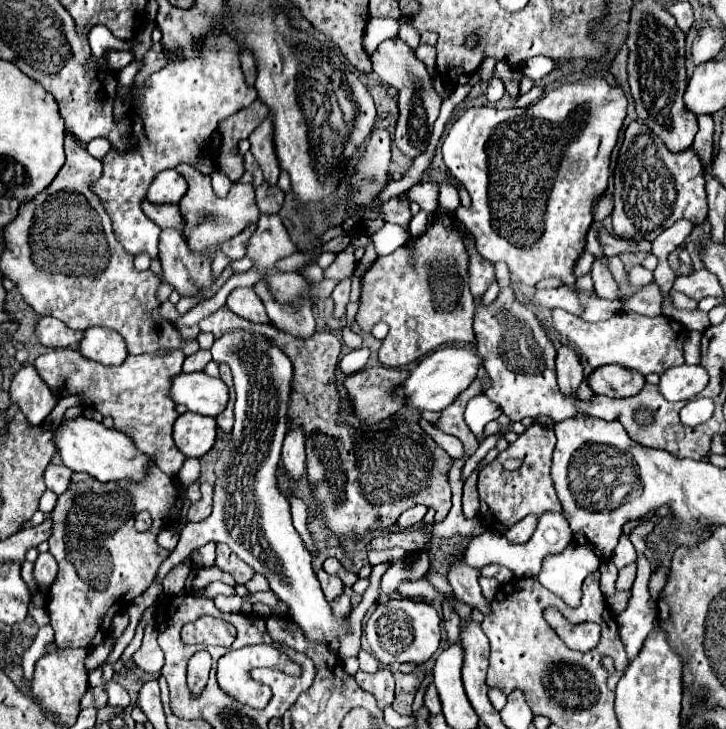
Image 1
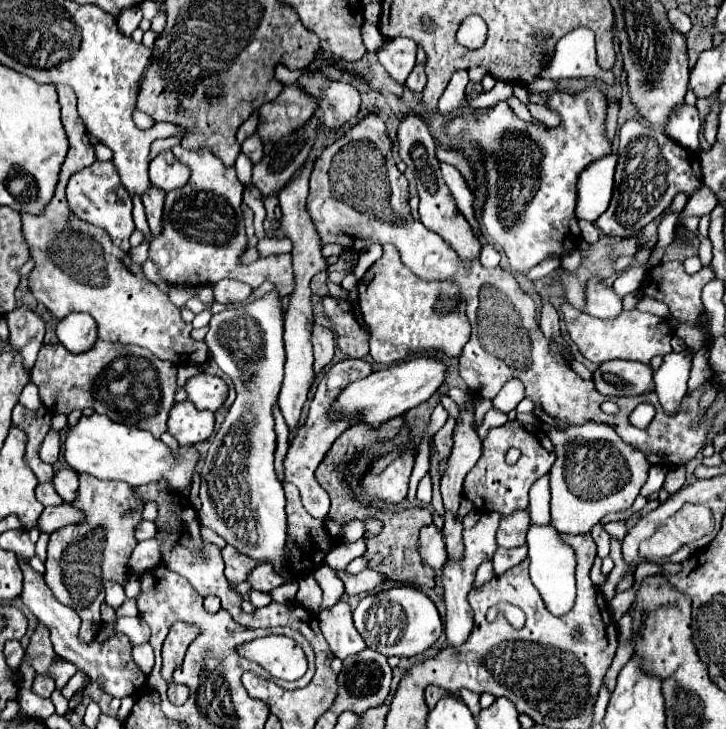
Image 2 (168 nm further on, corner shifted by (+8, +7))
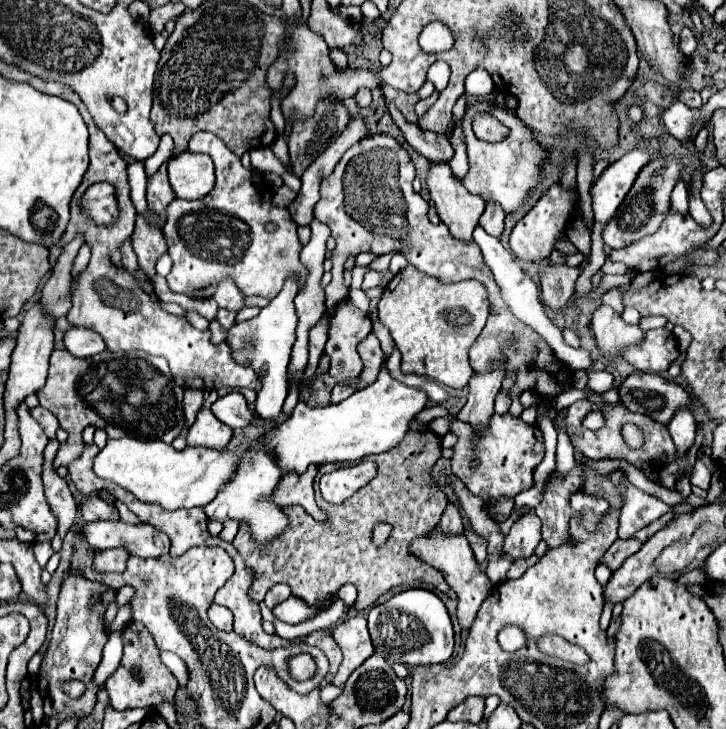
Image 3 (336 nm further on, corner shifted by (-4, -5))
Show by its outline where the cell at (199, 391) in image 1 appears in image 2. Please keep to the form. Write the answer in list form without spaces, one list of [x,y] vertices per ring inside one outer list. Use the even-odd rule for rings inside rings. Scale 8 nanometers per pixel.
[[[206,372],[192,376],[184,384],[184,390],[188,394],[188,400],[198,410],[210,410],[210,412],[216,412],[228,396],[228,386],[224,384],[224,380]]]

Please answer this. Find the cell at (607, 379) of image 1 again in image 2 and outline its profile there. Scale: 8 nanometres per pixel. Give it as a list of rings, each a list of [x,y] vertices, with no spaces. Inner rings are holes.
[[[606,360],[594,372],[594,384],[604,396],[636,396],[652,390],[652,368],[640,362]]]

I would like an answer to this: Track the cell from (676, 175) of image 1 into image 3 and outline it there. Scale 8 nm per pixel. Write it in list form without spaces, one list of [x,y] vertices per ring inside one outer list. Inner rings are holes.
[[[668,156],[666,160],[664,158],[656,160],[644,166],[634,186],[630,188],[628,196],[624,198],[622,206],[618,208],[616,216],[612,216],[612,220],[602,228],[602,240],[608,248],[624,248],[632,240],[640,240],[640,236],[648,236],[656,232],[656,228],[660,226],[660,220],[664,220],[664,212],[670,206],[670,192],[676,180],[680,178],[680,168],[682,164],[674,156]]]

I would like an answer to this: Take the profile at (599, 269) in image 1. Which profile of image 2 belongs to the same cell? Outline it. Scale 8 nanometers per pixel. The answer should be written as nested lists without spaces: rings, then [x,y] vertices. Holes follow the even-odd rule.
[[[592,276],[588,280],[586,300],[586,312],[596,318],[612,318],[618,316],[622,310],[620,296],[612,290],[612,286],[606,286],[598,276]]]

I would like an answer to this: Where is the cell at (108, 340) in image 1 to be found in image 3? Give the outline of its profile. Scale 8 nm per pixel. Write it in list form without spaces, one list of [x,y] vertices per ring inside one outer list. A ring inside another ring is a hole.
[[[70,328],[64,334],[64,348],[80,358],[94,356],[96,352],[102,352],[106,348],[100,334],[88,330],[88,328]]]

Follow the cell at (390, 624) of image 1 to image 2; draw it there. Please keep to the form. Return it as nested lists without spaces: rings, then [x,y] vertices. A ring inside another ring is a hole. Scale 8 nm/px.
[[[408,586],[368,594],[354,610],[354,624],[366,646],[384,656],[416,656],[428,650],[442,634],[440,614],[434,602]]]

